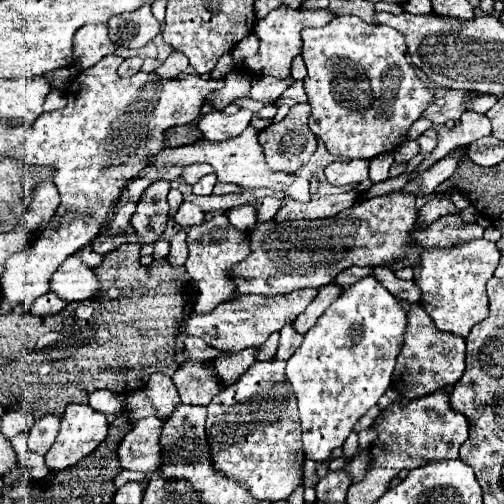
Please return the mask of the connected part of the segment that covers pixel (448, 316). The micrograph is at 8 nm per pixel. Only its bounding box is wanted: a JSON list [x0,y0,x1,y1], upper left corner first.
[414,240,500,338]

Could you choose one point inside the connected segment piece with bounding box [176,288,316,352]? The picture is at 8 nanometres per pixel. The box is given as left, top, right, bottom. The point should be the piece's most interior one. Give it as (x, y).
(246, 322)

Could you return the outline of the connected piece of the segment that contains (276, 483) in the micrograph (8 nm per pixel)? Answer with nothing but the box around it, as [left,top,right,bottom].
[206,360,304,500]

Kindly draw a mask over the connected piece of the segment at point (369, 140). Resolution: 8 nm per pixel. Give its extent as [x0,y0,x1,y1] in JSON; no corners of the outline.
[302,16,436,160]

